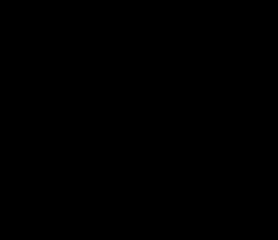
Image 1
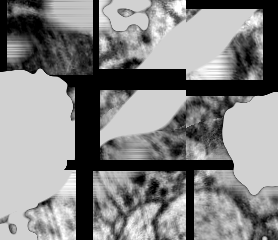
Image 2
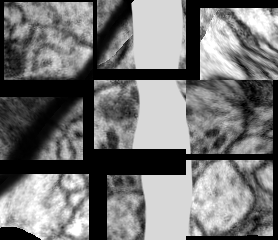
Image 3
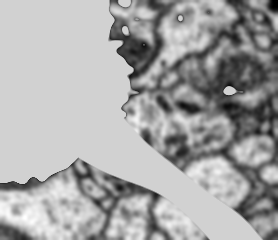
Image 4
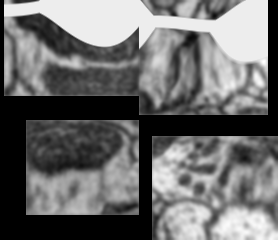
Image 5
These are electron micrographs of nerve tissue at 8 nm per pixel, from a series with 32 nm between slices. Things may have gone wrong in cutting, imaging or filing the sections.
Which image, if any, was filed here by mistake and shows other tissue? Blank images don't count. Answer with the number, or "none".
none

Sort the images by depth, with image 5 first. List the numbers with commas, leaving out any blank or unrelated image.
5, 2, 4, 3

